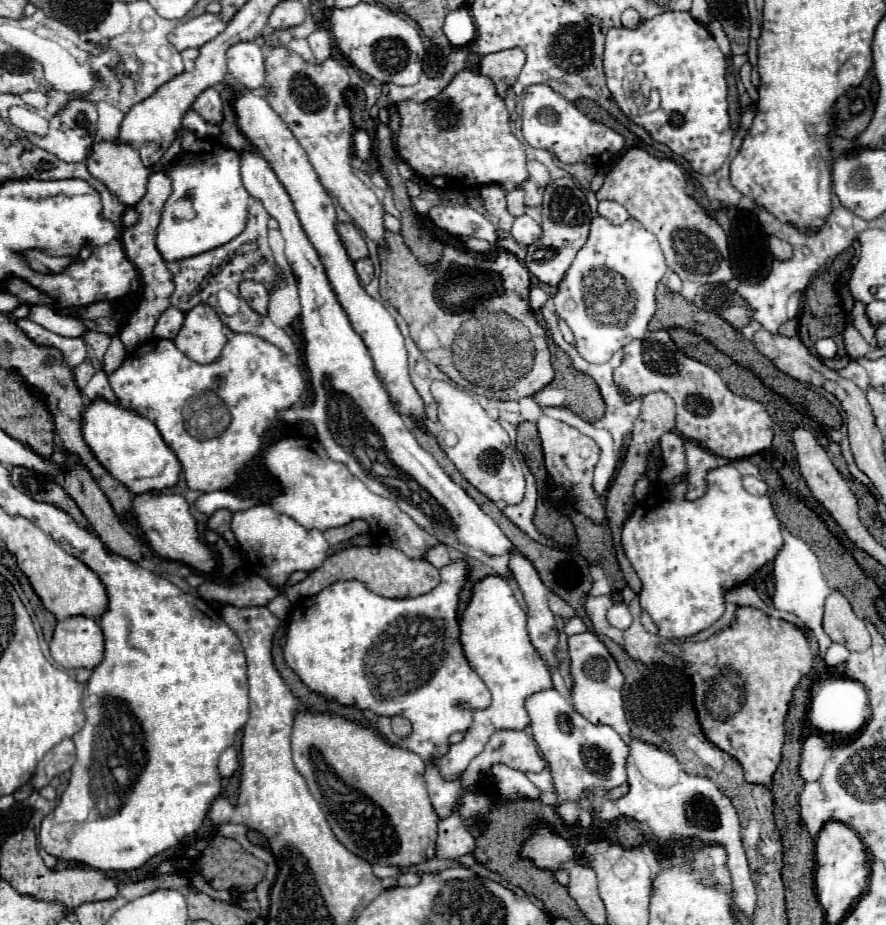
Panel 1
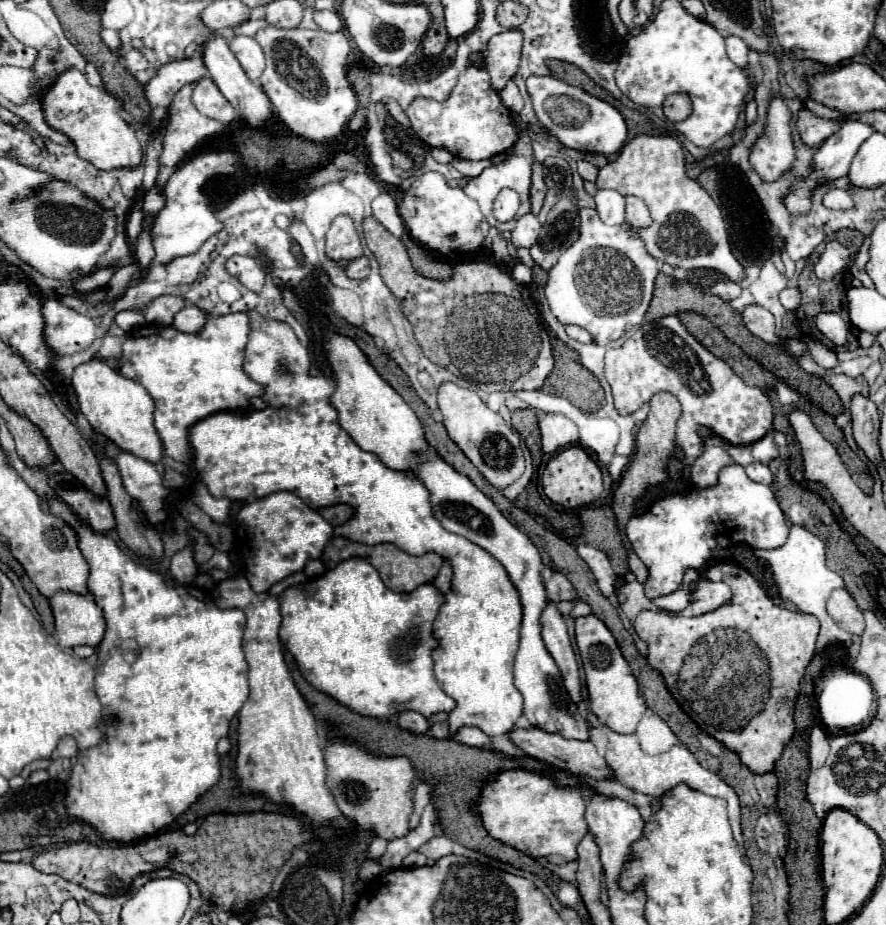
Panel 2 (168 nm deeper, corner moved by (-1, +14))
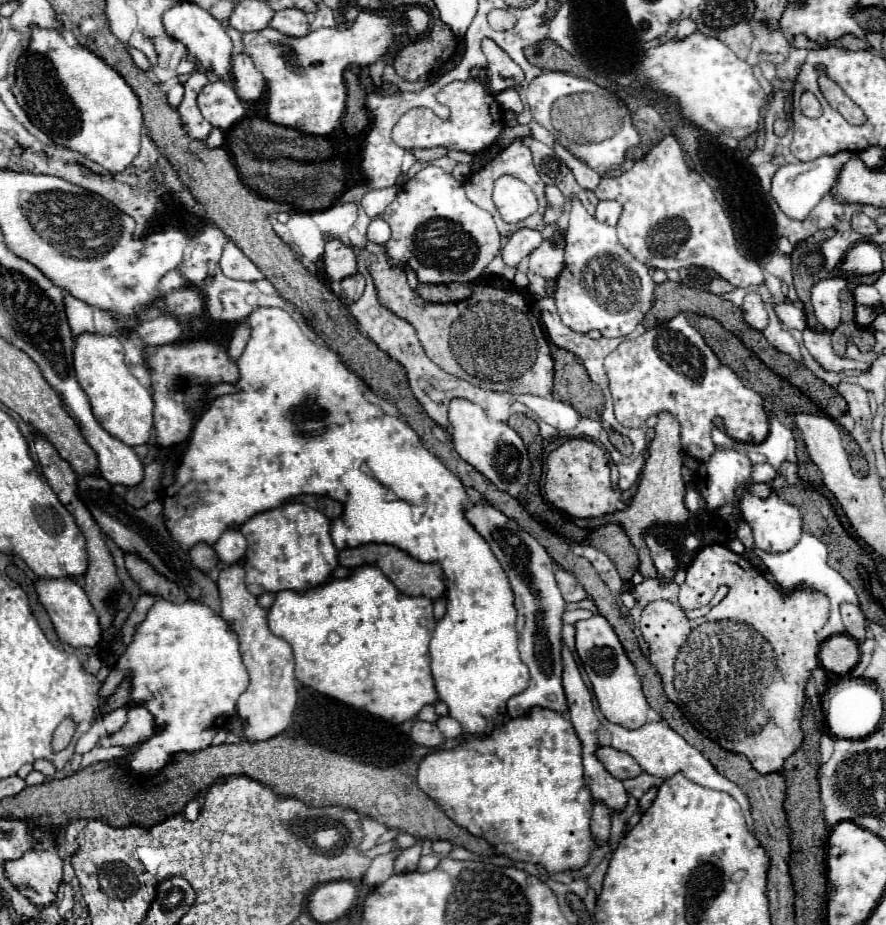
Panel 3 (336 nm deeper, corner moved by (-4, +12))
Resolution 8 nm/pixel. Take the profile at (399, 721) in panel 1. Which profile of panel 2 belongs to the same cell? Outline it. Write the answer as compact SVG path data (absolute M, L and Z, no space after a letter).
M404 711L398 715L398 725L410 733L428 733L430 725L428 725L428 719L422 717L420 713L416 711Z

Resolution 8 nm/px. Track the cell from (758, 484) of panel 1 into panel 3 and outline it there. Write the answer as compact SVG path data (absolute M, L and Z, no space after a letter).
M761 463L761 465L755 465L753 467L753 473L751 473L751 479L749 483L751 485L757 485L757 483L771 483L775 479L775 469L769 465L769 463Z

